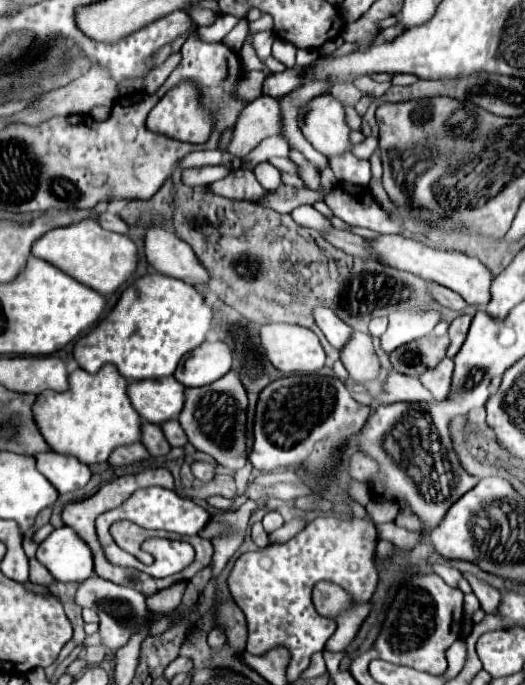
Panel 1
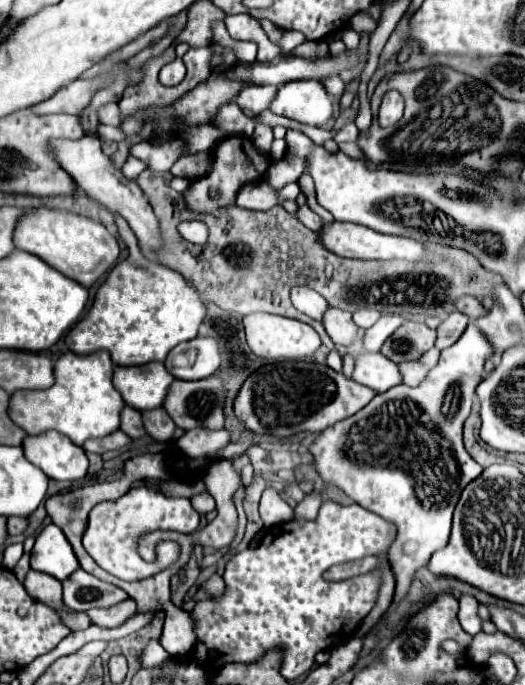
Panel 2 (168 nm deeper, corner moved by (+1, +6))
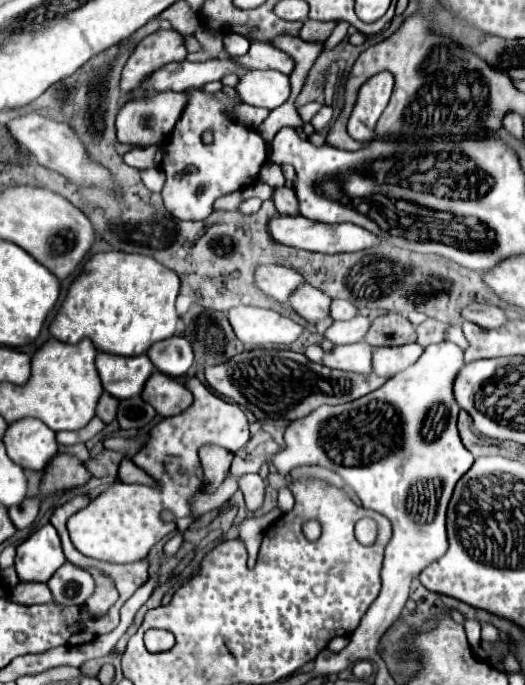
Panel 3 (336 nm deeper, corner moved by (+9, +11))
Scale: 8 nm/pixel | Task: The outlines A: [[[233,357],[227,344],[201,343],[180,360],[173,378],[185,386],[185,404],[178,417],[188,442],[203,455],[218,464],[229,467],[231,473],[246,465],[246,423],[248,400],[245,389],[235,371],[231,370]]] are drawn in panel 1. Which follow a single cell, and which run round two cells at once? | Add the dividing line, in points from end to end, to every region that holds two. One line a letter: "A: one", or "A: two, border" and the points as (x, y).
A: two, border (230, 370), (221, 378), (217, 378), (203, 386), (185, 388)

